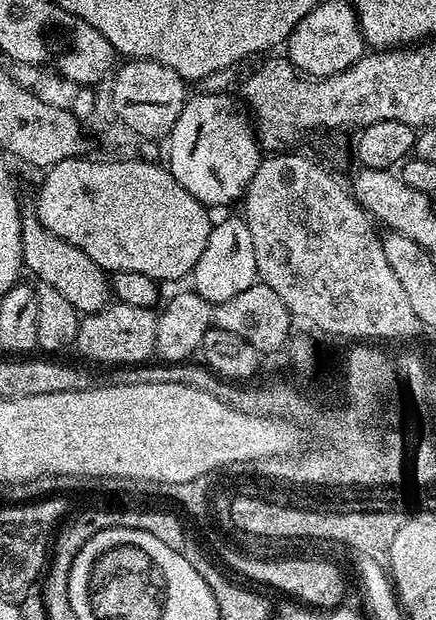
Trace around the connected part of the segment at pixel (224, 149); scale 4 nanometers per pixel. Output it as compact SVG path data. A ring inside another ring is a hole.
M223 94L190 95L185 101L183 111L175 120L173 129L164 139L163 152L167 154L166 167L175 176L175 180L178 180L191 196L211 210L227 206L244 197L251 177L263 157L248 111L239 102L237 104L231 97ZM199 129L210 136L199 137Z

